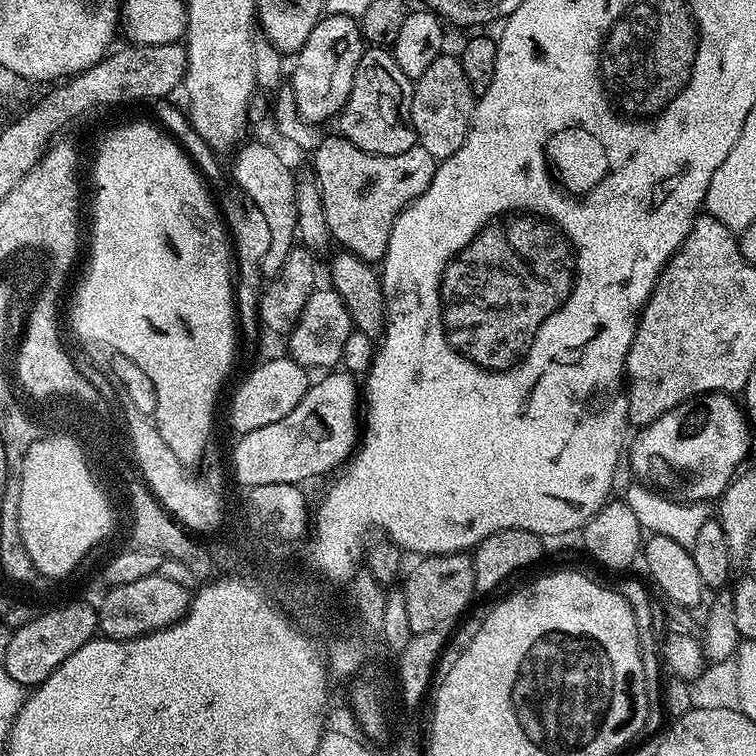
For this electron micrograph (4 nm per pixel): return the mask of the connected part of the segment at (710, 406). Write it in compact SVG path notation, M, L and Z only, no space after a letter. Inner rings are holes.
M705 392L643 425L626 448L633 477L671 500L709 502L721 497L748 456L750 425L745 409L732 400L727 392Z

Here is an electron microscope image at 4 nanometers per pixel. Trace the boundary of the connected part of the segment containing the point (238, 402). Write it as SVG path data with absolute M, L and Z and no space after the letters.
M291 358L284 360L268 360L260 364L240 385L232 396L232 405L228 408L228 420L236 434L250 430L259 430L261 426L270 426L270 422L278 422L278 418L286 418L298 402L302 402L302 394L306 394L310 383L309 373Z

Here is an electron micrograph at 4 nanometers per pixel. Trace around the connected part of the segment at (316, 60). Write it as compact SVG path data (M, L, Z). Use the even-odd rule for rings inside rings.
M321 16L320 21L310 30L310 38L295 53L296 65L290 68L290 83L294 90L298 112L304 120L320 126L323 120L339 117L344 104L350 98L354 74L362 58L366 41L360 32L357 17Z

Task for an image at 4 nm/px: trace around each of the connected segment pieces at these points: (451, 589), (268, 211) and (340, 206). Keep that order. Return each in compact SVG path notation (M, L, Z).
M455 552L445 556L426 556L415 562L417 564L409 570L408 577L404 576L402 580L410 630L415 634L455 625L469 611L468 603L476 592L476 583L472 580L471 555Z
M253 139L244 142L235 149L236 161L232 164L232 176L236 184L241 188L246 200L262 210L266 218L267 228L270 229L270 248L266 256L262 258L260 272L264 278L271 278L282 270L282 262L286 262L286 254L297 243L295 188L297 177L294 172L281 163L281 159L262 142Z
M342 134L336 136L325 135L316 151L311 153L314 179L320 188L322 206L325 210L326 226L329 228L331 239L346 252L352 252L358 258L369 262L383 261L386 254L386 246L390 242L390 230L396 221L396 215L407 204L412 203L430 186L430 182L436 173L437 160L422 147L414 147L402 154L390 154L379 156L370 154L354 142L350 142Z

